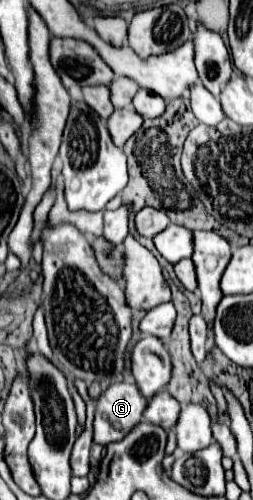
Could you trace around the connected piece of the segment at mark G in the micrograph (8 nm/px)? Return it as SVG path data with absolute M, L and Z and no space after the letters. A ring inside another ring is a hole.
M122 382L110 384L104 396L98 398L94 416L94 442L110 444L122 440L128 430L142 422L142 410L146 410L146 398L136 384Z

